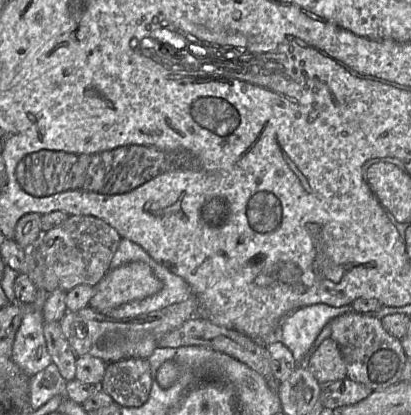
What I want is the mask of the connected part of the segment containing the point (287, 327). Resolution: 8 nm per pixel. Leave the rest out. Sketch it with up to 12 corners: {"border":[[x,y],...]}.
{"border":[[323,303],[284,317],[277,339],[306,368],[314,342],[351,305]]}

